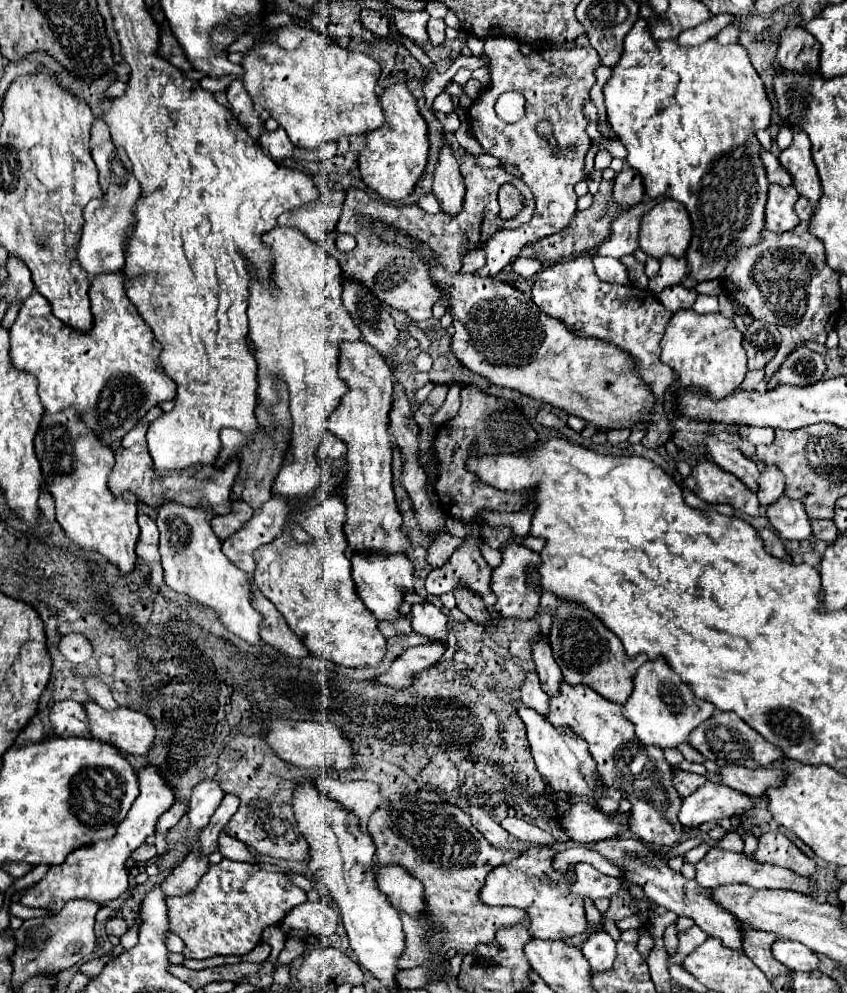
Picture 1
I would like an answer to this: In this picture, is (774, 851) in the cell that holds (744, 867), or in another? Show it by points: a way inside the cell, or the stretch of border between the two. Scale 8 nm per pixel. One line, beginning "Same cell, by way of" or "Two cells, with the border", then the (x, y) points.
Two cells, with the border (750, 857), (754, 861), (760, 863), (767, 863), (775, 866), (786, 867), (786, 869), (791, 869), (794, 873), (798, 873), (798, 875), (809, 877)

